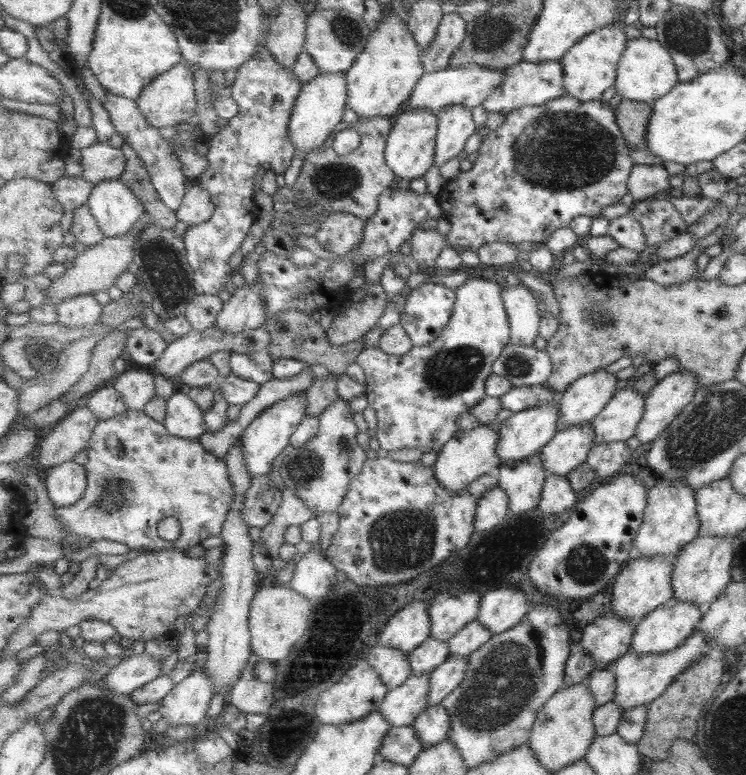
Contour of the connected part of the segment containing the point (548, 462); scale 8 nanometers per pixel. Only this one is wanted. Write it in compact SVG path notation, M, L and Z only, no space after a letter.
M592 422L584 426L561 429L559 435L547 444L540 454L549 474L568 477L582 464L588 463L592 449L597 445Z

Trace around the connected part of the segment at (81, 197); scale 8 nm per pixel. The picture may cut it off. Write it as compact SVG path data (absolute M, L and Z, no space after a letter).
M63 176L54 184L56 196L64 204L64 209L75 212L78 208L89 204L96 183L90 182L83 176Z

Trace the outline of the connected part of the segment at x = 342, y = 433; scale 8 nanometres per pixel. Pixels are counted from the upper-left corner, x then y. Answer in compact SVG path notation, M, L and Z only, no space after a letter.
M348 401L334 402L322 416L322 428L310 444L296 448L285 456L280 473L285 484L312 507L317 516L339 512L350 492L353 480L362 474L368 462L367 450L360 444L360 428L354 422L354 414Z

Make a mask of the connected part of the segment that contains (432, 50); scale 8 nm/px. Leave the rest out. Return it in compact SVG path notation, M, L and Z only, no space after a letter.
M457 12L445 15L435 43L423 50L426 72L436 72L450 67L452 57L466 40L468 25L469 21Z

